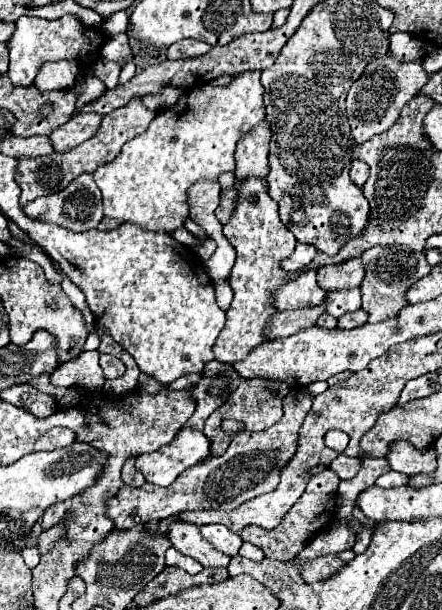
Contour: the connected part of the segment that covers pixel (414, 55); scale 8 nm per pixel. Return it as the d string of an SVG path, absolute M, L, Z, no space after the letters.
M408 33L390 35L390 51L396 59L402 59L402 61L414 61L424 57L422 41L418 41L418 37Z

